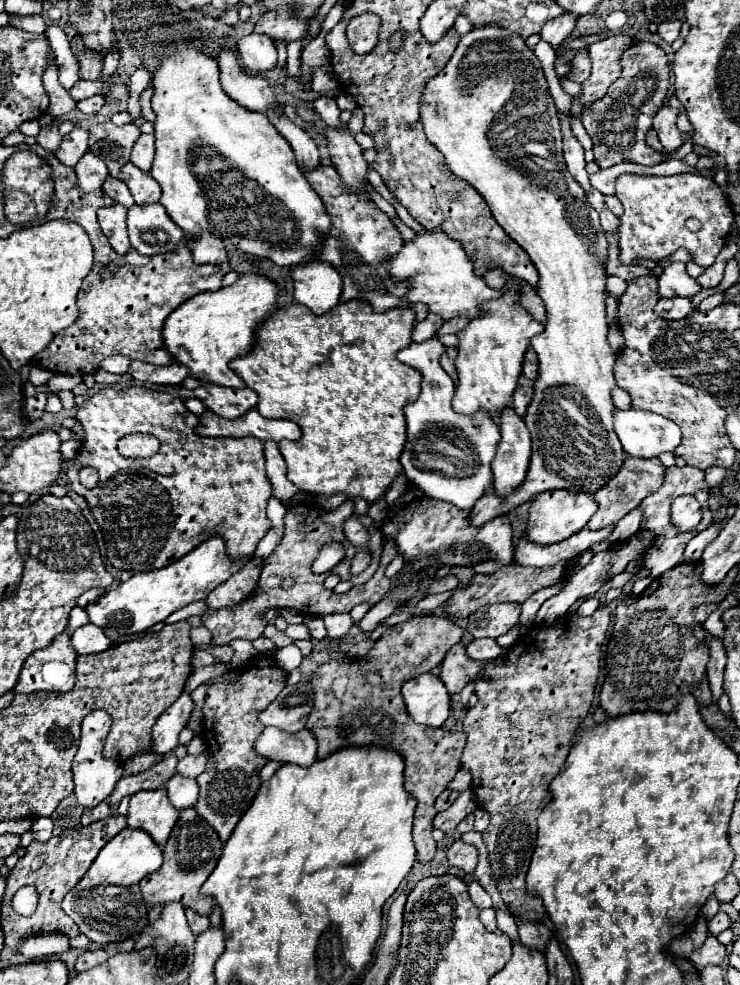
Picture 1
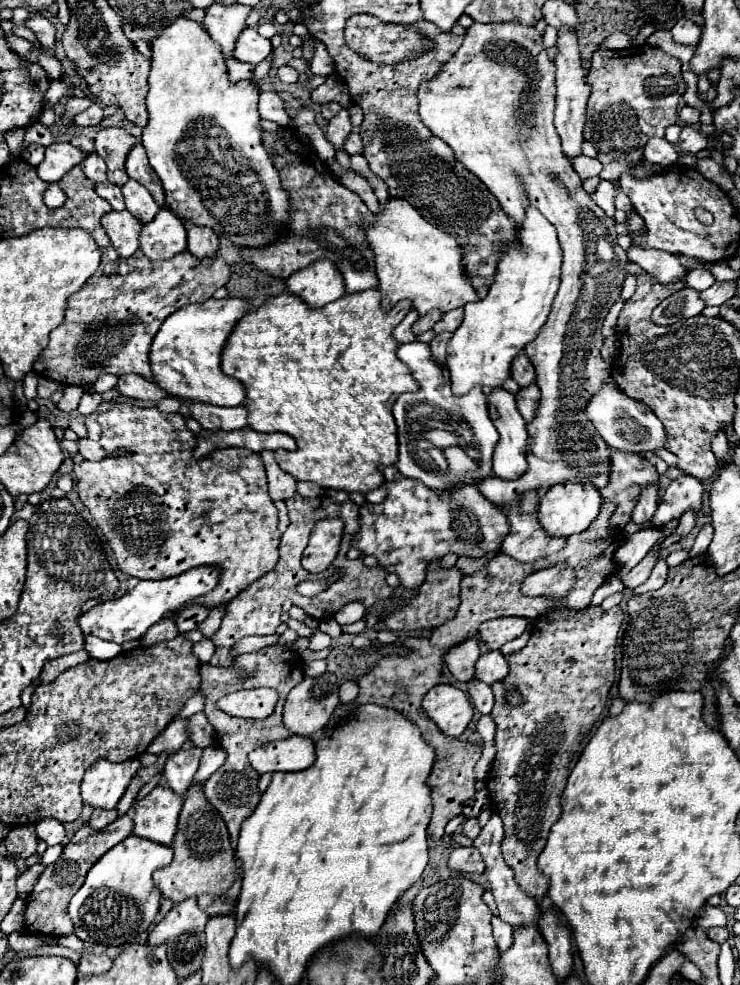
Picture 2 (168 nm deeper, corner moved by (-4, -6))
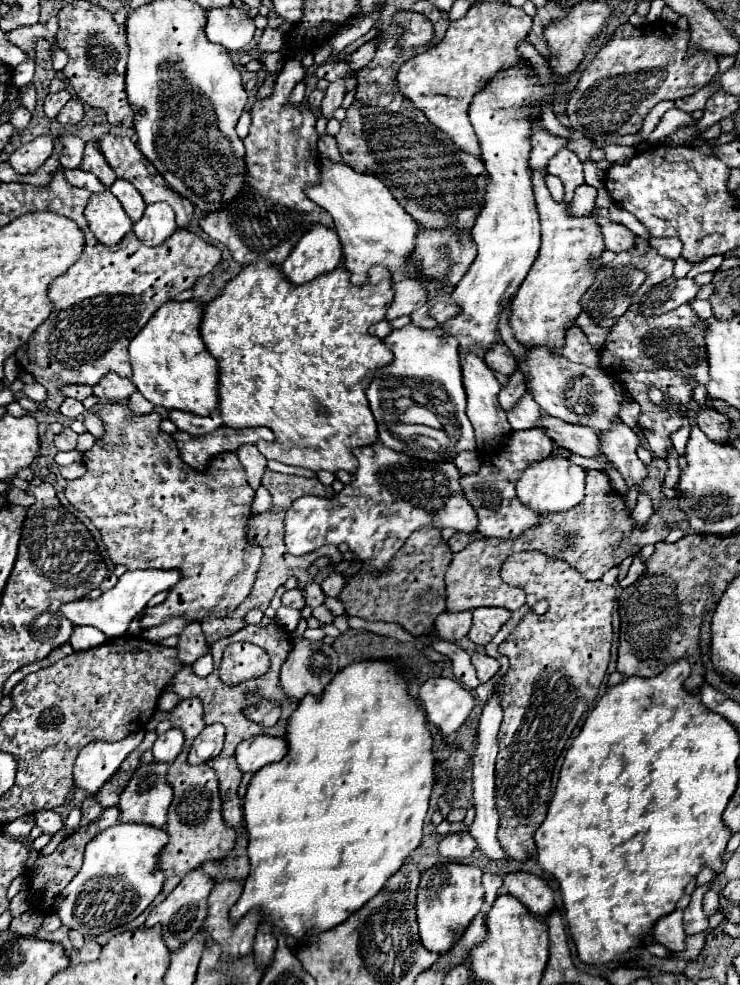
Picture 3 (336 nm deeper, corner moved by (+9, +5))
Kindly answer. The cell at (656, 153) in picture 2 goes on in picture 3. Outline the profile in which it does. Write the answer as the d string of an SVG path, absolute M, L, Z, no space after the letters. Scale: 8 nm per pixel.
M612 144L612 146L606 146L604 152L606 152L606 158L608 158L610 164L614 164L614 162L624 164L624 162L628 162L628 160L636 154L636 148L632 148L632 146L616 146L616 144Z

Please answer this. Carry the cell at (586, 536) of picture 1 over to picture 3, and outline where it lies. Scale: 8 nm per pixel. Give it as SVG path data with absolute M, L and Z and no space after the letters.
M528 428L528 430L516 430L510 434L510 440L498 456L482 456L482 468L474 476L462 476L462 488L466 492L468 502L474 506L478 514L478 532L486 538L500 538L500 540L516 540L526 530L532 530L538 526L540 516L536 512L526 510L518 496L516 496L516 484L522 478L524 470L544 460L552 452L554 442L540 430L540 428Z

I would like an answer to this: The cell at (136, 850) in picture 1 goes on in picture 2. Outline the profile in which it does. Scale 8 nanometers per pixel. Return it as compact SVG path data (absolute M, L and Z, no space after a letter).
M129 835L123 843L115 845L111 851L107 851L87 873L83 887L73 895L71 905L69 905L69 915L75 923L75 935L81 941L87 943L99 943L99 945L125 945L129 943L133 937L137 937L139 933L147 931L157 913L159 913L159 905L161 905L161 895L157 891L157 887L153 885L153 871L159 867L165 867L173 861L173 849L171 847L163 847L161 843L151 843L149 839L139 839L137 835Z

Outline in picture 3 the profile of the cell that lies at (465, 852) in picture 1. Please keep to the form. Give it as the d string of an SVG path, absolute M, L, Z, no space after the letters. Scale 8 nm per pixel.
M468 832L450 834L438 846L440 854L444 858L448 858L448 860L464 860L464 858L468 858L474 852L474 848L476 848L474 838L470 838Z

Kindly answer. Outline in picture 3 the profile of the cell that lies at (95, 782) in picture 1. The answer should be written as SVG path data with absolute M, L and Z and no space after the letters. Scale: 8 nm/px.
M132 732L126 740L108 744L108 742L92 742L82 748L74 762L74 784L88 794L96 794L120 768L126 756L140 746L144 732Z

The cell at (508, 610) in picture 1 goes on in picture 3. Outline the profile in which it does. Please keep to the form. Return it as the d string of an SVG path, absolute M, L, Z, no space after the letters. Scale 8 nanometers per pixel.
M478 608L472 614L474 614L474 622L468 632L468 638L474 644L484 646L496 636L496 632L502 628L502 624L508 622L512 612L506 608Z

